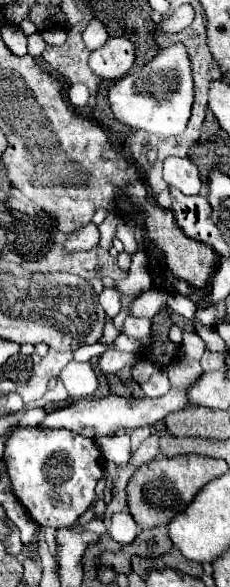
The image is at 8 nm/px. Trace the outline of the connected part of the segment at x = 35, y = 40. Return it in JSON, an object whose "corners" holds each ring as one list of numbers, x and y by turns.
{"corners":[[35,32,35,34,31,34,31,36,28,36,27,39,29,56,33,56,33,58,41,56,41,52,43,52,43,50,47,48,45,40,41,38,41,32]]}

